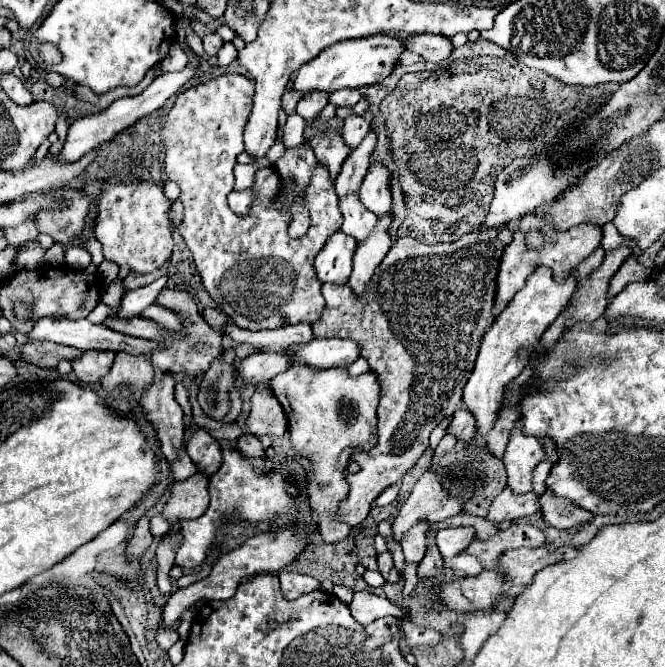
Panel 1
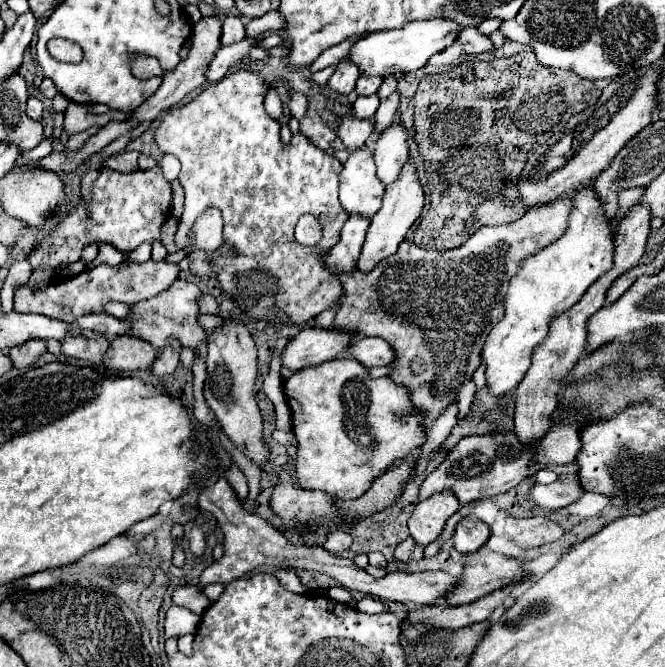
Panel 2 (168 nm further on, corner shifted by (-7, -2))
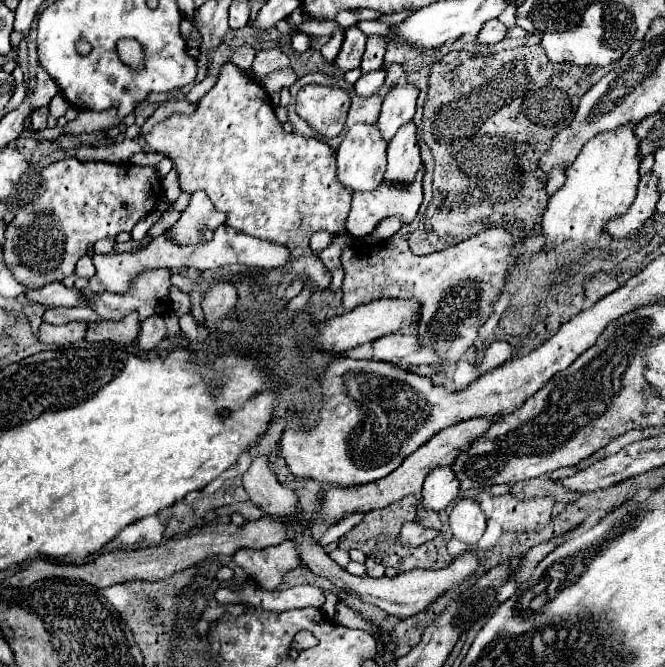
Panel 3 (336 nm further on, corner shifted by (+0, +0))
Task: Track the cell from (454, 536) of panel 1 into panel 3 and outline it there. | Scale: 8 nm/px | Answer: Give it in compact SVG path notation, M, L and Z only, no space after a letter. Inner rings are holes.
M461 497L451 507L449 527L459 541L473 547L483 537L485 527L487 527L487 519L475 499Z

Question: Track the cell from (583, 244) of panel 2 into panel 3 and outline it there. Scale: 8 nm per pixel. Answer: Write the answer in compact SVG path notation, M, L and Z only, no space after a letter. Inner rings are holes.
M617 127L617 131L597 135L597 139L585 143L567 169L563 187L549 199L543 213L547 245L555 245L557 251L563 253L573 245L585 245L599 239L607 221L613 215L625 213L633 203L639 183L639 163L641 159L637 159L637 135L633 135L633 127Z

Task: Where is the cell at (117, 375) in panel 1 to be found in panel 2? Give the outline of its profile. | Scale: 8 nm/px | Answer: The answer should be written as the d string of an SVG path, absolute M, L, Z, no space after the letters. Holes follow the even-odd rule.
M122 335L110 343L110 351L104 357L104 365L112 375L120 375L148 369L152 367L156 357L158 353L148 341L142 341L132 335Z

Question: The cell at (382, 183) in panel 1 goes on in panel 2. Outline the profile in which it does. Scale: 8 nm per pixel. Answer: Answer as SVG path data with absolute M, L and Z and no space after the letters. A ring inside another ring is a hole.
M392 123L376 141L374 161L376 161L376 175L380 177L382 185L392 185L400 175L400 167L408 159L408 145L406 145L406 131L398 123Z

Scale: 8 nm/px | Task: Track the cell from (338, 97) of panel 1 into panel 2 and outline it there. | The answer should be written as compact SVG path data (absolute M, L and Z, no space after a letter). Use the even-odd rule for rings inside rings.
M360 77L358 81L356 81L356 93L362 97L368 97L368 95L372 95L372 93L376 93L378 91L378 87L380 87L380 83L382 83L382 79L380 77Z

